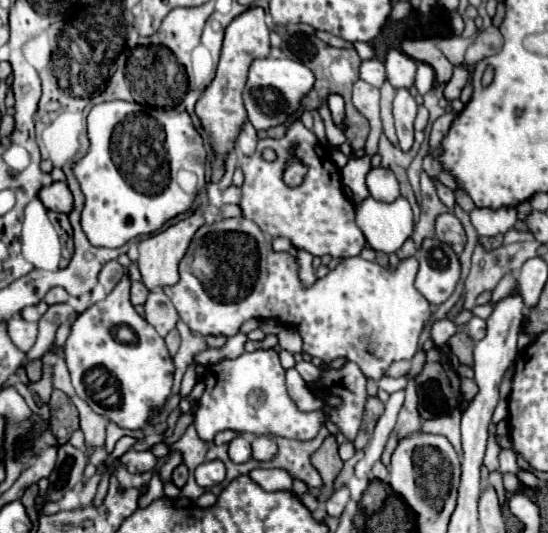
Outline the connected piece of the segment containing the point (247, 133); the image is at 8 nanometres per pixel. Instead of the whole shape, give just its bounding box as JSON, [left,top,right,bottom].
[236,121,258,155]

